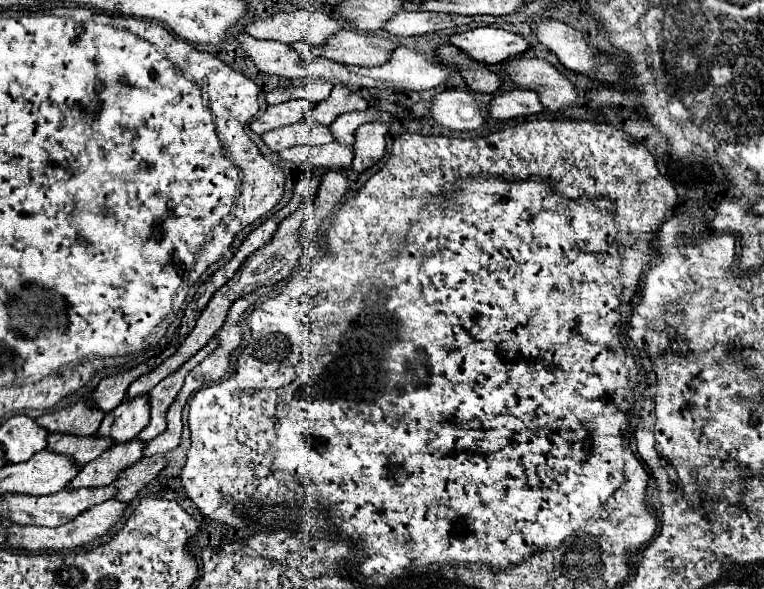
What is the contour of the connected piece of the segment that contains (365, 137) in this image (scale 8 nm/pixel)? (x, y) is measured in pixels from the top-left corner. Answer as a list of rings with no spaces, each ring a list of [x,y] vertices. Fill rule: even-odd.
[[[369,122],[357,128],[353,142],[353,170],[363,172],[377,164],[385,156],[385,134],[389,124]]]

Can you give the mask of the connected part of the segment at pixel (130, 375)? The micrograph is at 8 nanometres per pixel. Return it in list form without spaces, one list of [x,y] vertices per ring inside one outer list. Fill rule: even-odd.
[[[139,364],[135,368],[129,368],[129,370],[121,372],[121,374],[103,378],[97,384],[97,388],[95,388],[93,396],[91,396],[91,404],[97,406],[97,408],[101,408],[101,410],[105,410],[105,412],[113,410],[125,398],[125,392],[127,392],[129,384],[133,380],[137,380],[139,376],[143,376],[145,372],[147,372],[147,364]]]

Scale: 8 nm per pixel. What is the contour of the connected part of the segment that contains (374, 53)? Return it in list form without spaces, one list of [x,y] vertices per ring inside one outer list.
[[[339,30],[327,44],[315,48],[307,40],[297,40],[289,44],[303,58],[327,58],[347,66],[375,66],[385,64],[391,58],[391,52],[397,48],[397,42],[387,40],[379,34],[367,34],[359,30]]]

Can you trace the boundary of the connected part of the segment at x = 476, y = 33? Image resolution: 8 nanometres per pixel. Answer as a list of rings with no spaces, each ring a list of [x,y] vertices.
[[[491,26],[457,32],[449,36],[449,44],[457,46],[463,54],[483,64],[505,62],[509,58],[521,56],[529,48],[529,42],[523,36]]]

